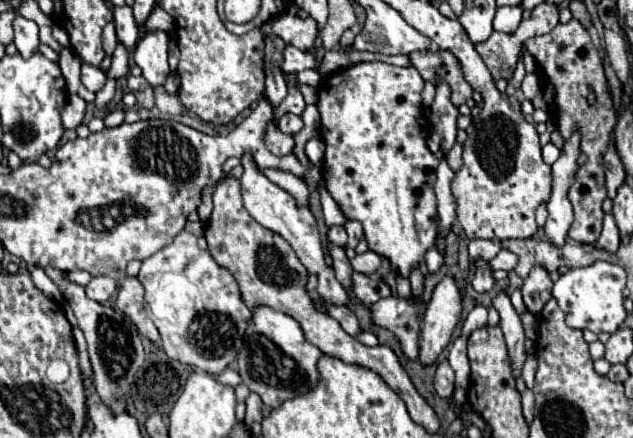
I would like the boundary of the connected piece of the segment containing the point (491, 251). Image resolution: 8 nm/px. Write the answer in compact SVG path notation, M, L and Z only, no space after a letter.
M473 239L469 243L469 257L471 257L471 271L469 271L469 281L473 279L473 257L477 257L477 253L481 253L481 257L489 257L493 259L501 249L501 243L497 241L477 241Z

